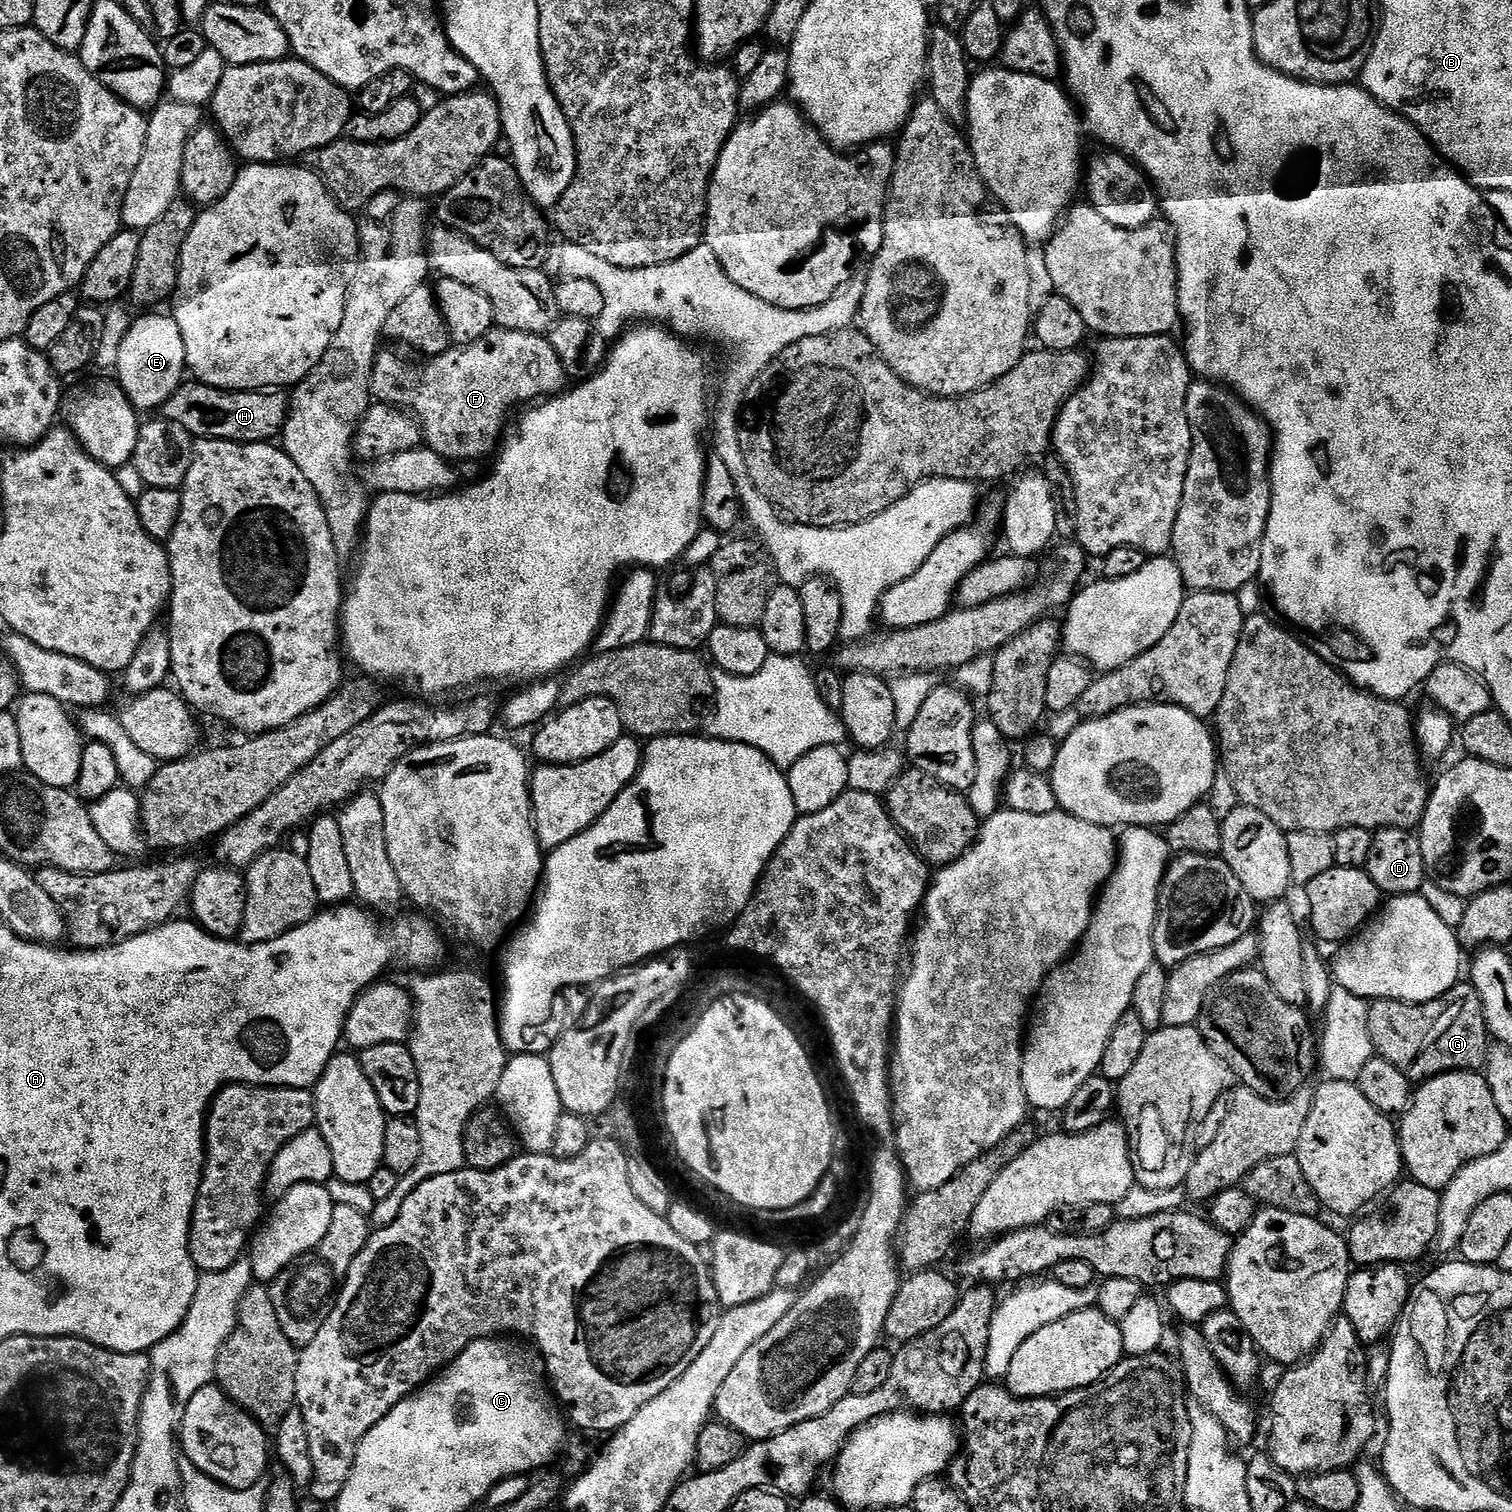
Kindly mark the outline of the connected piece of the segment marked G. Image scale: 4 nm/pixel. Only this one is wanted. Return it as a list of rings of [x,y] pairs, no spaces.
[[[1457,983],[1450,989],[1446,997],[1448,1005],[1433,1018],[1432,1025],[1428,1029],[1420,1028],[1417,1032],[1410,1025],[1404,1024],[1414,1012],[1413,1005],[1404,1004],[1401,1000],[1371,1001],[1368,1009],[1368,1026],[1375,1055],[1386,1058],[1386,1062],[1398,1066],[1398,1070],[1402,1070],[1402,1074],[1406,1074],[1406,1078],[1413,1082],[1423,1082],[1444,1072],[1480,1072],[1488,1060],[1490,1037],[1480,995],[1476,993],[1475,988],[1464,984]]]

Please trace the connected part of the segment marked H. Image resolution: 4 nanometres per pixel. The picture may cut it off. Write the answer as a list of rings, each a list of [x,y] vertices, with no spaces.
[[[185,382],[165,402],[162,416],[173,424],[181,424],[192,438],[229,440],[239,444],[267,444],[275,441],[284,431],[289,399],[289,393],[284,390],[230,392],[227,388]]]

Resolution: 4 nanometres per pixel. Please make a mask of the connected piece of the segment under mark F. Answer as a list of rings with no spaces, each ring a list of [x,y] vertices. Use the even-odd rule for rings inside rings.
[[[494,326],[485,336],[478,338],[478,342],[449,347],[442,354],[421,359],[421,364],[411,364],[392,352],[384,351],[377,351],[372,366],[372,377],[368,383],[371,399],[377,404],[407,410],[419,422],[426,447],[453,462],[480,460],[488,455],[491,457],[501,447],[504,427],[508,424],[508,411],[515,404],[527,405],[541,398],[559,396],[570,380],[568,371],[562,366],[562,358],[554,354],[554,346],[548,341],[547,335],[539,332],[506,330]]]

